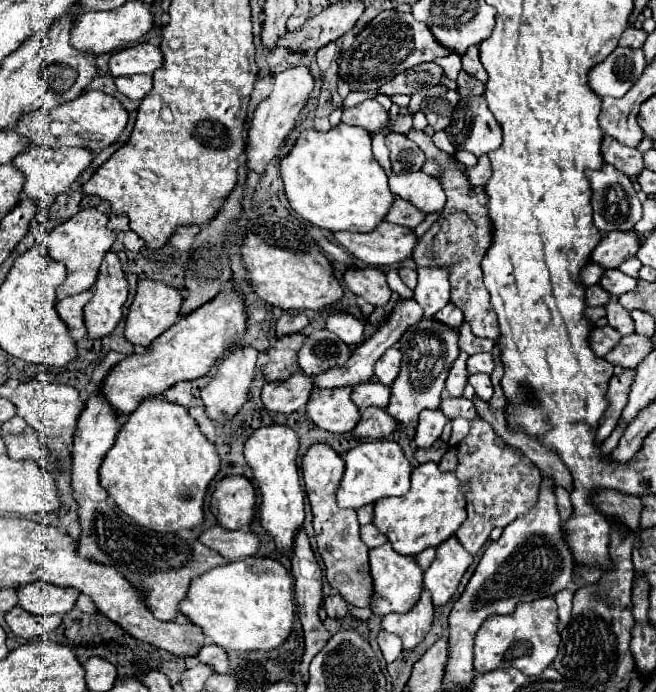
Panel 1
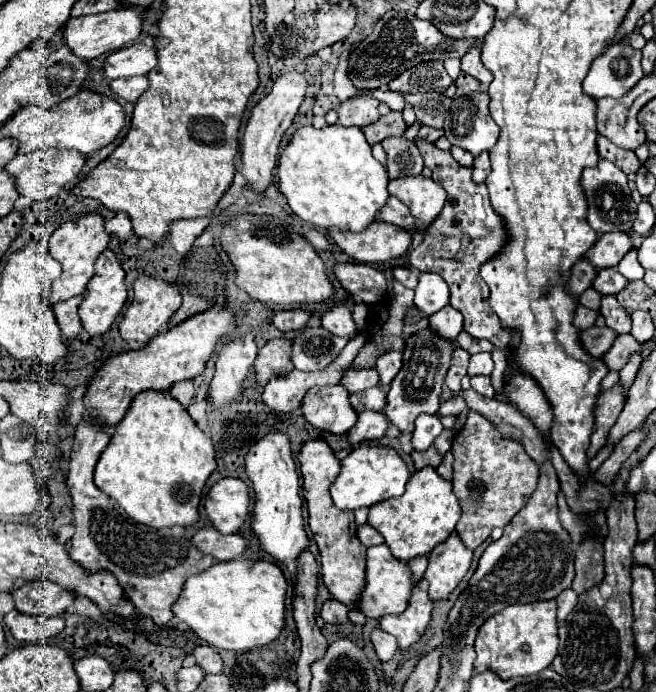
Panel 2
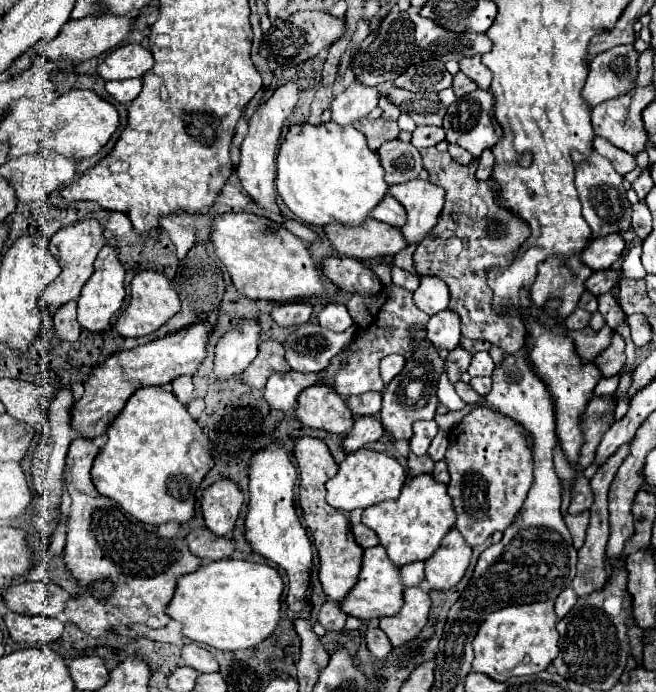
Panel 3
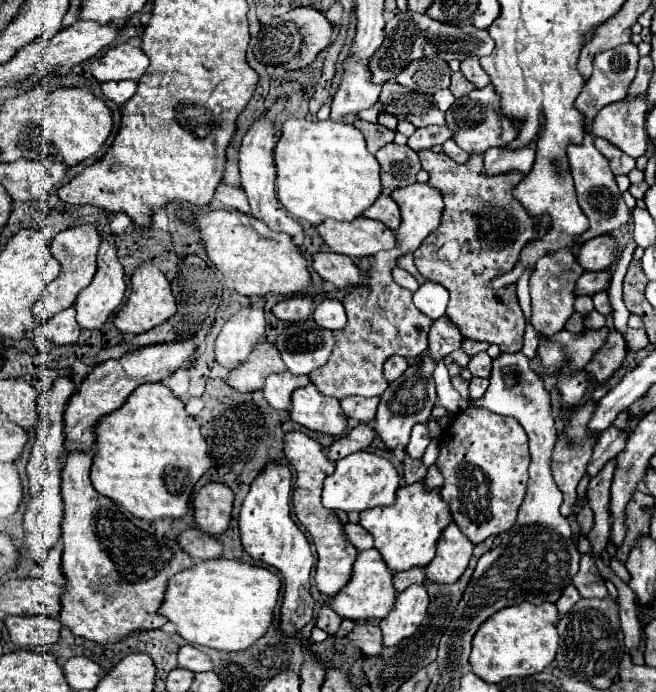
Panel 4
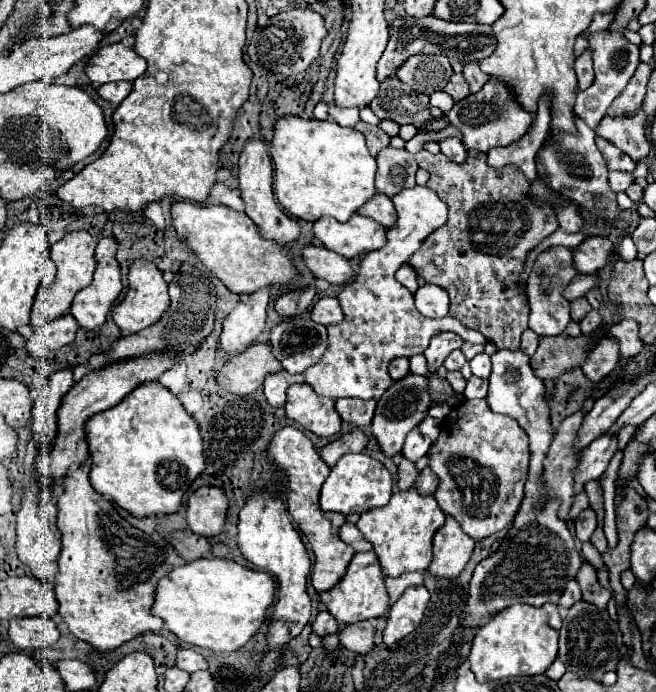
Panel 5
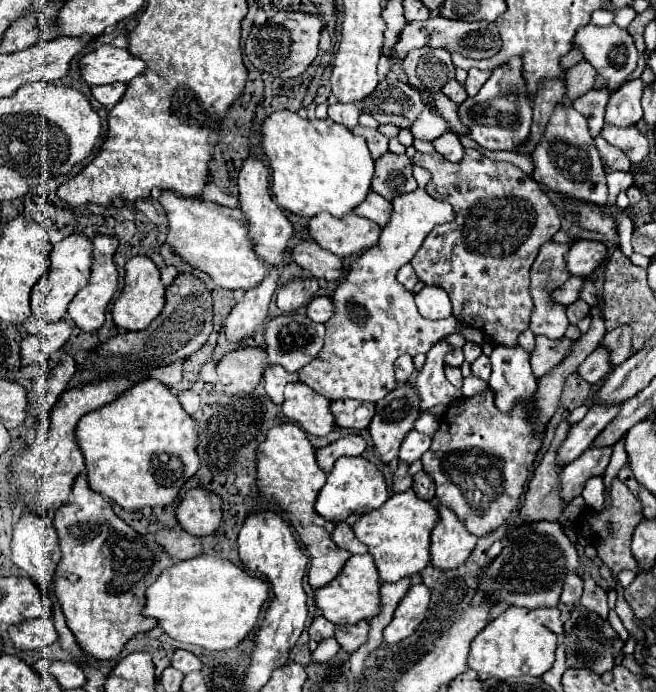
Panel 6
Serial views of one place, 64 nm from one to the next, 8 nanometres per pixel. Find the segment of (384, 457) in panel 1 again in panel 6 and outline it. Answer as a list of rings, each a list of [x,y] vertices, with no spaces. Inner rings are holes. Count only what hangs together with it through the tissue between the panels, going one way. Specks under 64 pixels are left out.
[[[340,458],[334,466],[334,470],[328,474],[326,484],[318,492],[314,510],[330,520],[330,522],[342,522],[350,514],[366,514],[370,510],[380,508],[388,500],[388,488],[382,472],[376,464],[364,460],[364,458]]]

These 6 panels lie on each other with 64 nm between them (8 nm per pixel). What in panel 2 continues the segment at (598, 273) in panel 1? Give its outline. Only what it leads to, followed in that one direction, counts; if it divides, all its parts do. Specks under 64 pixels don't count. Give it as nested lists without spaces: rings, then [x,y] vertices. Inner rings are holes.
[[[578,260],[576,262],[576,268],[572,268],[572,276],[570,276],[570,282],[564,286],[568,288],[568,292],[572,292],[578,300],[578,296],[592,286],[592,280],[596,278],[596,268],[588,262],[588,260]]]

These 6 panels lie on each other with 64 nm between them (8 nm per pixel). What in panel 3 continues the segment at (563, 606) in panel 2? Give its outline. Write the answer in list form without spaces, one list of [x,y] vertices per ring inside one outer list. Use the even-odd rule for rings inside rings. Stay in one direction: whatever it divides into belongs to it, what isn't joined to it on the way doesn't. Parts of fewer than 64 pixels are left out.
[[[566,588],[566,590],[556,598],[556,614],[558,614],[558,618],[562,618],[562,616],[576,604],[576,600],[578,600],[576,592],[574,592],[572,588]]]

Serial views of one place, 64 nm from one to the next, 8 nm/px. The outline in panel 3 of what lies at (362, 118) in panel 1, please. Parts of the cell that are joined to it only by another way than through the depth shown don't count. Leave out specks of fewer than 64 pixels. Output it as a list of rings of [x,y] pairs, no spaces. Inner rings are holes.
[[[354,78],[354,82],[342,92],[338,94],[332,104],[332,120],[336,124],[352,124],[358,118],[368,116],[380,100],[380,90],[378,88],[370,88],[358,82],[358,78]]]

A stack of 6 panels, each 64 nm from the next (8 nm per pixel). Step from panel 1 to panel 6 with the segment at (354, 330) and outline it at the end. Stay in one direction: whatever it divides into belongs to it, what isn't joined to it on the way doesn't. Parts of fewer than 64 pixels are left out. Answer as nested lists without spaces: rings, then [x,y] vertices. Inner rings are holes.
[[[318,296],[306,306],[306,314],[314,322],[326,322],[332,316],[332,312],[334,312],[334,306],[328,296]]]

